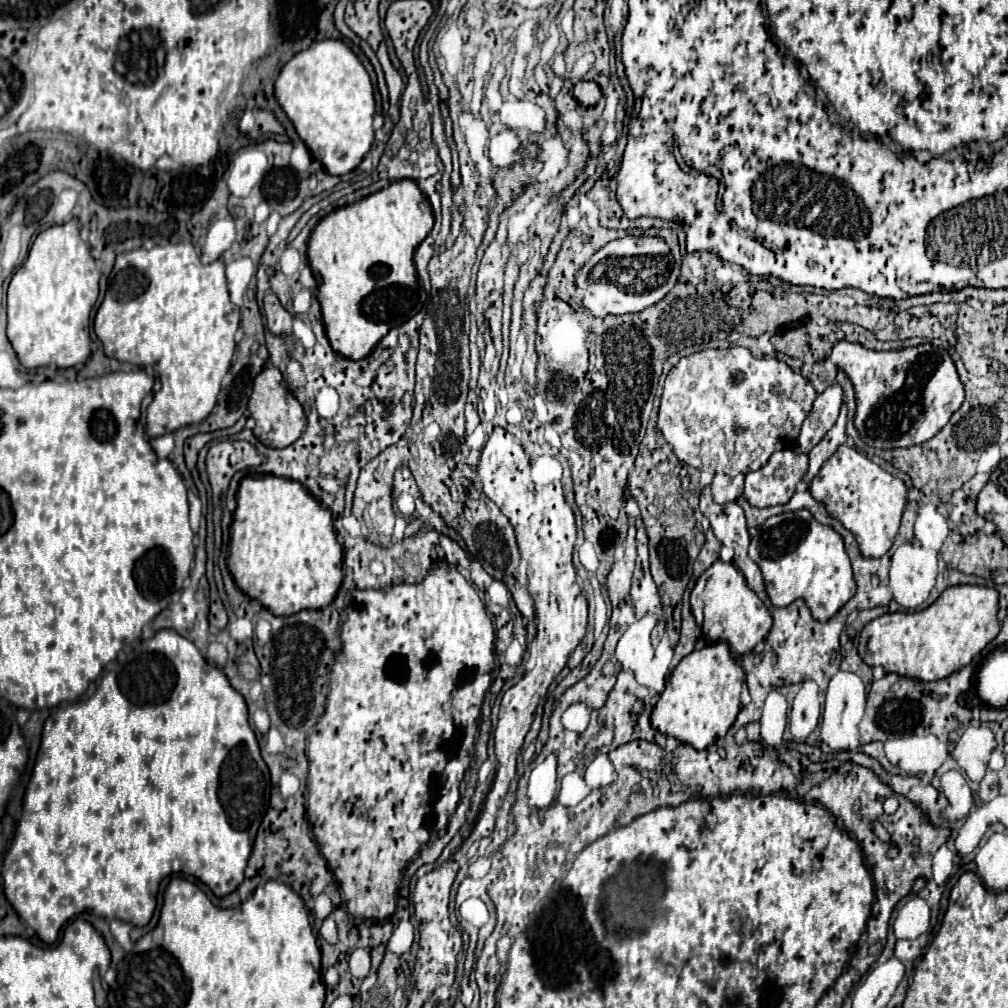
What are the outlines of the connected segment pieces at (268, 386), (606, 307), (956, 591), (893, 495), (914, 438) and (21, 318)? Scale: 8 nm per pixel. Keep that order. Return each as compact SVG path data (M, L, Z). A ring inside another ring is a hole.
M267 366L253 382L253 394L249 398L249 412L255 420L253 434L259 442L271 448L287 448L301 438L305 426L305 412L295 394L283 384L283 374L275 366Z
M625 236L597 250L577 276L583 304L593 316L641 312L663 300L679 280L679 264L661 236Z
M949 586L931 606L919 612L893 612L883 614L875 620L871 620L859 640L859 656L869 666L883 666L887 672L897 672L899 676L911 676L917 680L941 680L947 678L951 672L967 666L975 654L979 654L1001 630L1001 624L997 620L999 610L999 592L995 588L987 586Z
M843 444L813 478L809 490L815 500L821 500L829 508L833 518L841 520L841 524L855 534L863 556L879 558L891 548L907 504L907 488L901 478L885 472L859 450Z
M841 340L833 346L831 362L839 370L843 370L855 386L855 398L857 398L855 428L859 430L861 440L873 448L887 450L887 448L909 448L915 444L923 444L929 438L933 438L965 402L965 388L963 388L963 382L959 380L959 374L955 370L955 364L949 352L933 344L877 352L857 342Z
M73 218L67 224L51 226L41 232L31 250L25 264L13 274L9 290L7 290L7 338L17 352L19 362L25 368L39 368L47 364L55 364L57 368L73 368L81 366L89 360L91 354L91 338L89 338L89 316L99 298L99 268L89 254L89 244L79 236L79 222Z

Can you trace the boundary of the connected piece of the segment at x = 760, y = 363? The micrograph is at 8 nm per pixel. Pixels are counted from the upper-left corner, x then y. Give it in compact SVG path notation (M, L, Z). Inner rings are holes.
M731 346L731 348L717 348L717 350L701 350L701 352L695 352L695 354L689 354L689 356L683 356L673 368L671 372L667 374L665 378L665 386L663 386L663 396L661 396L661 406L659 406L659 420L657 420L657 428L661 430L663 438L667 440L667 444L671 446L673 454L701 470L701 472L709 472L709 474L727 474L727 476L737 476L737 474L747 474L747 472L755 472L759 468L763 468L767 464L767 460L771 458L771 454L775 450L793 450L797 446L797 436L801 432L801 424L803 420L809 416L811 412L811 406L813 406L813 400L817 398L817 392L813 388L813 384L803 378L801 374L793 372L785 362L777 360L777 358L755 358L747 348L741 348L741 346Z

